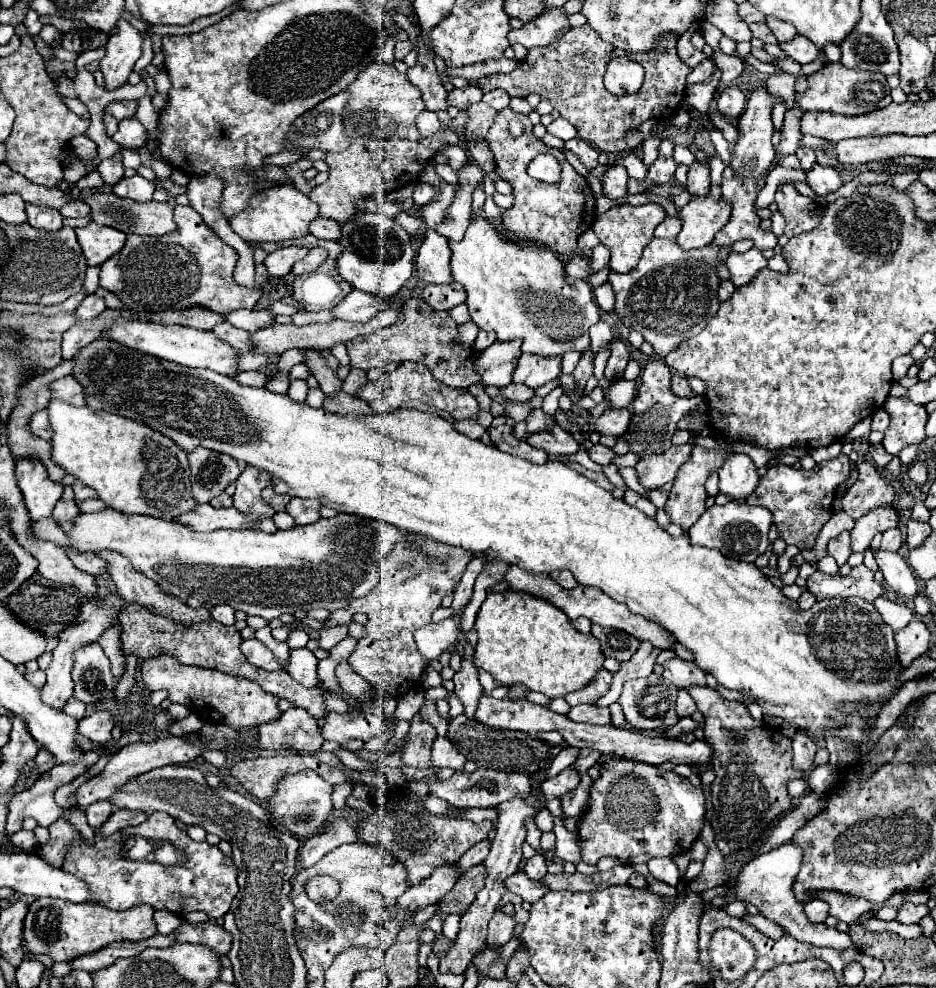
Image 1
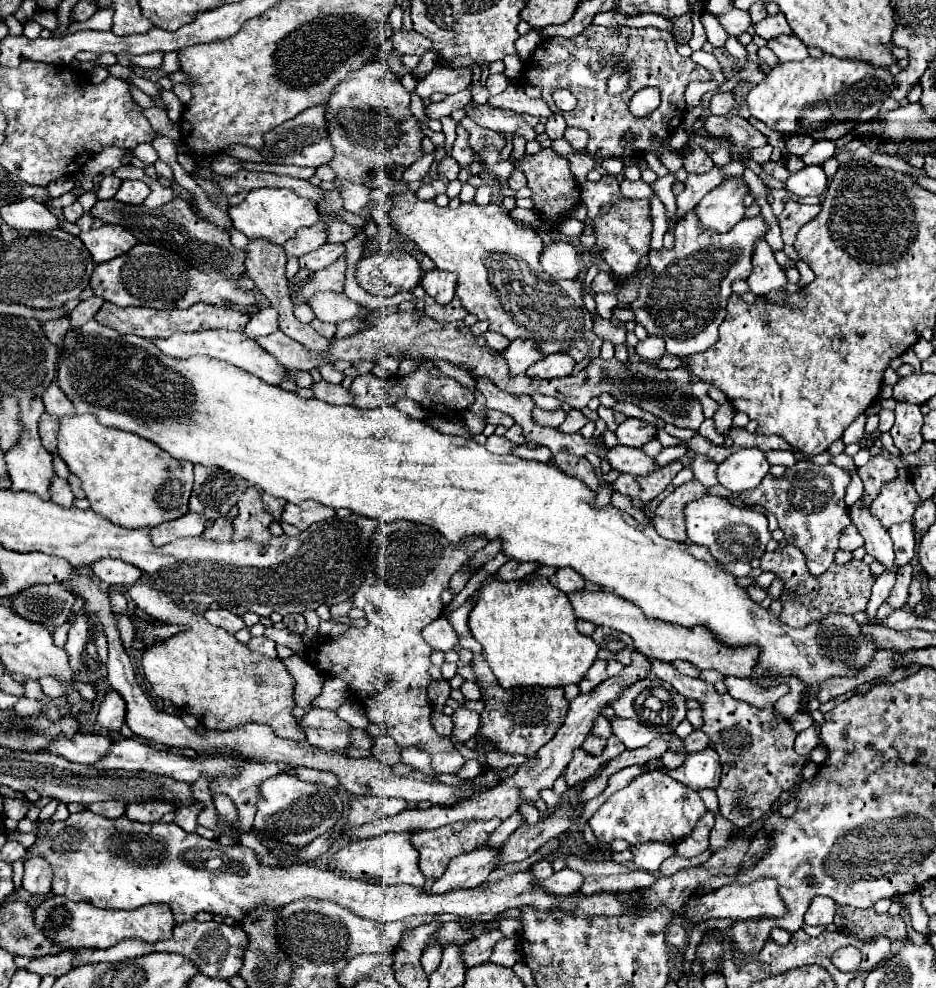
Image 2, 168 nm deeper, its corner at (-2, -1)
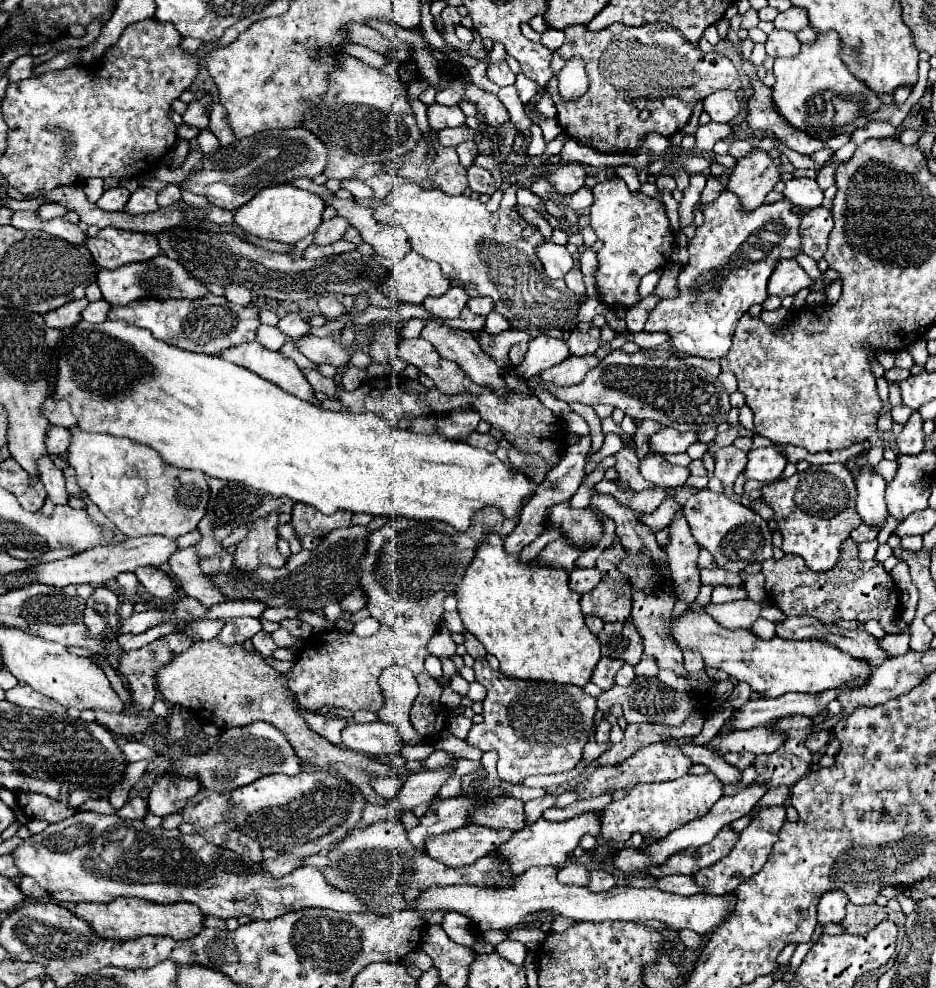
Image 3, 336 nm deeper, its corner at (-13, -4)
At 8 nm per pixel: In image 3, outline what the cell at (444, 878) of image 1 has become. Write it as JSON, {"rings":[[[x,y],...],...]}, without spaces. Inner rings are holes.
{"rings":[[[587,812],[565,822],[547,822],[539,818],[533,826],[515,832],[513,838],[507,844],[503,844],[503,848],[497,848],[493,852],[493,856],[503,860],[503,864],[513,876],[523,874],[531,866],[563,866],[567,856],[577,848],[579,838],[587,832],[593,836],[599,834],[599,816],[595,812]]]}

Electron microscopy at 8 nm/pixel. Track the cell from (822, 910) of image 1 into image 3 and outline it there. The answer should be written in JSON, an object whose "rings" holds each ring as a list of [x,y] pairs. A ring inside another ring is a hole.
{"rings":[[[831,890],[831,892],[823,894],[817,904],[819,924],[841,922],[845,918],[845,904],[847,904],[847,894],[843,894],[839,890]]]}

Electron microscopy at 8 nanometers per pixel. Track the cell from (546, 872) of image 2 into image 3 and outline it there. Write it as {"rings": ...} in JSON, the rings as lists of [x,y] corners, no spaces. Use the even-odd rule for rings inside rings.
{"rings":[[[567,864],[559,870],[559,882],[561,884],[573,884],[573,886],[585,886],[589,882],[587,878],[589,870],[583,864]]]}

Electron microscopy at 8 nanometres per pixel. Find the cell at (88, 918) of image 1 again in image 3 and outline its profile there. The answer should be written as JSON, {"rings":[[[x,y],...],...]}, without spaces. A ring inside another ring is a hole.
{"rings":[[[117,898],[109,904],[81,902],[77,904],[73,914],[79,916],[81,920],[87,920],[87,924],[91,924],[93,932],[97,932],[99,938],[115,940],[115,942],[127,942],[127,940],[135,940],[147,934],[169,936],[173,940],[187,940],[187,938],[197,936],[203,928],[203,914],[199,912],[195,904],[189,904],[189,902],[163,906],[163,904],[155,904],[155,902],[147,902],[139,898]]]}

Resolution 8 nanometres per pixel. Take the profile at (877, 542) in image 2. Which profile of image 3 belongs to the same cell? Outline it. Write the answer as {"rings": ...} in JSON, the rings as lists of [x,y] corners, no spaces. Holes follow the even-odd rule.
{"rings":[[[863,466],[855,476],[857,484],[857,512],[863,518],[867,526],[877,526],[883,528],[883,524],[889,518],[887,512],[887,502],[885,502],[885,490],[887,484],[881,476],[873,474],[873,468]]]}

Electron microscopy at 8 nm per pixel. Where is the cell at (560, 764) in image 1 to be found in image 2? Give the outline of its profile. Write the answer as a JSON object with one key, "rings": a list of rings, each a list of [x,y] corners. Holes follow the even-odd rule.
{"rings":[[[598,716],[594,721],[594,725],[591,731],[594,735],[608,739],[610,737],[612,729],[607,718],[604,716]]]}

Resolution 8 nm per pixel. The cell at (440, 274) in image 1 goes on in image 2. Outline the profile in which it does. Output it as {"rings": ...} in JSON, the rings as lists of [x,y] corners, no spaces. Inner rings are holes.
{"rings":[[[430,271],[422,277],[422,287],[426,291],[426,295],[434,297],[436,303],[440,305],[448,305],[454,297],[454,287],[456,287],[456,275],[454,273],[440,273]]]}

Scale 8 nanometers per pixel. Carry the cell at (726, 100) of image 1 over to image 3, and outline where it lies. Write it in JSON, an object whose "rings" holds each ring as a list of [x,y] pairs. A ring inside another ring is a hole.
{"rings":[[[719,90],[705,98],[705,112],[713,122],[731,122],[741,110],[741,102],[731,90]]]}

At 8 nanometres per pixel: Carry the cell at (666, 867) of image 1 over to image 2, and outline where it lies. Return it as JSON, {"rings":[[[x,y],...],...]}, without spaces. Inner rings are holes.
{"rings":[[[650,841],[650,843],[642,843],[642,845],[632,845],[628,851],[632,853],[634,867],[656,873],[660,869],[660,863],[674,855],[676,845],[662,843],[662,841]]]}

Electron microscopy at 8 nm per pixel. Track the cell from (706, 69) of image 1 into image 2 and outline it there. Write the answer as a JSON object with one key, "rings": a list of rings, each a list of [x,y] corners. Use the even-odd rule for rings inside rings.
{"rings":[[[716,81],[692,83],[692,85],[688,85],[688,89],[686,89],[686,105],[688,105],[688,109],[698,107],[702,95],[704,95],[704,93],[710,93],[710,91],[716,91],[716,89],[718,89],[718,83],[716,83]]]}

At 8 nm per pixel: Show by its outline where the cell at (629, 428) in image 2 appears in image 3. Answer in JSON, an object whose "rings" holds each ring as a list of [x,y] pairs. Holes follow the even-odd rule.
{"rings":[[[661,428],[659,432],[655,432],[649,438],[649,446],[661,456],[685,452],[687,446],[693,444],[693,442],[697,442],[695,432],[679,432],[675,428]]]}

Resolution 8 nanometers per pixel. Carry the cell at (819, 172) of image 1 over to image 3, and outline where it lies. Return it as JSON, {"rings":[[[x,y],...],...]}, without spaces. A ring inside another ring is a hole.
{"rings":[[[791,178],[785,182],[785,198],[801,208],[815,208],[823,202],[823,190],[813,178]]]}

